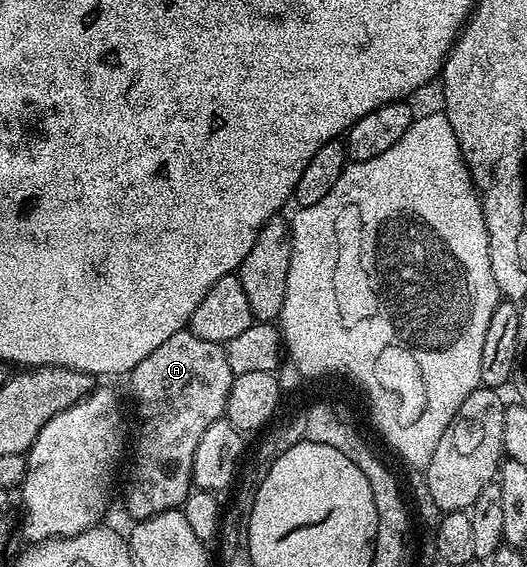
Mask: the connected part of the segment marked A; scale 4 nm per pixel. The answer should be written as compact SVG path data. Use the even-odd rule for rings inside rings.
M188 329L175 333L171 337L167 337L167 341L163 341L163 345L159 345L159 349L155 349L148 357L143 357L143 361L139 361L139 365L135 365L135 369L129 372L127 382L129 382L129 391L133 394L133 403L137 406L137 440L132 440L131 451L133 447L133 460L129 463L129 472L125 475L125 511L130 515L130 520L146 519L152 515L158 515L164 511L176 511L185 502L185 498L189 496L193 487L193 457L195 448L199 445L203 432L212 425L217 419L222 418L225 413L225 405L227 397L231 391L235 376L231 373L231 365L227 365L227 353L224 346L215 341L203 341L203 337L195 337Z

